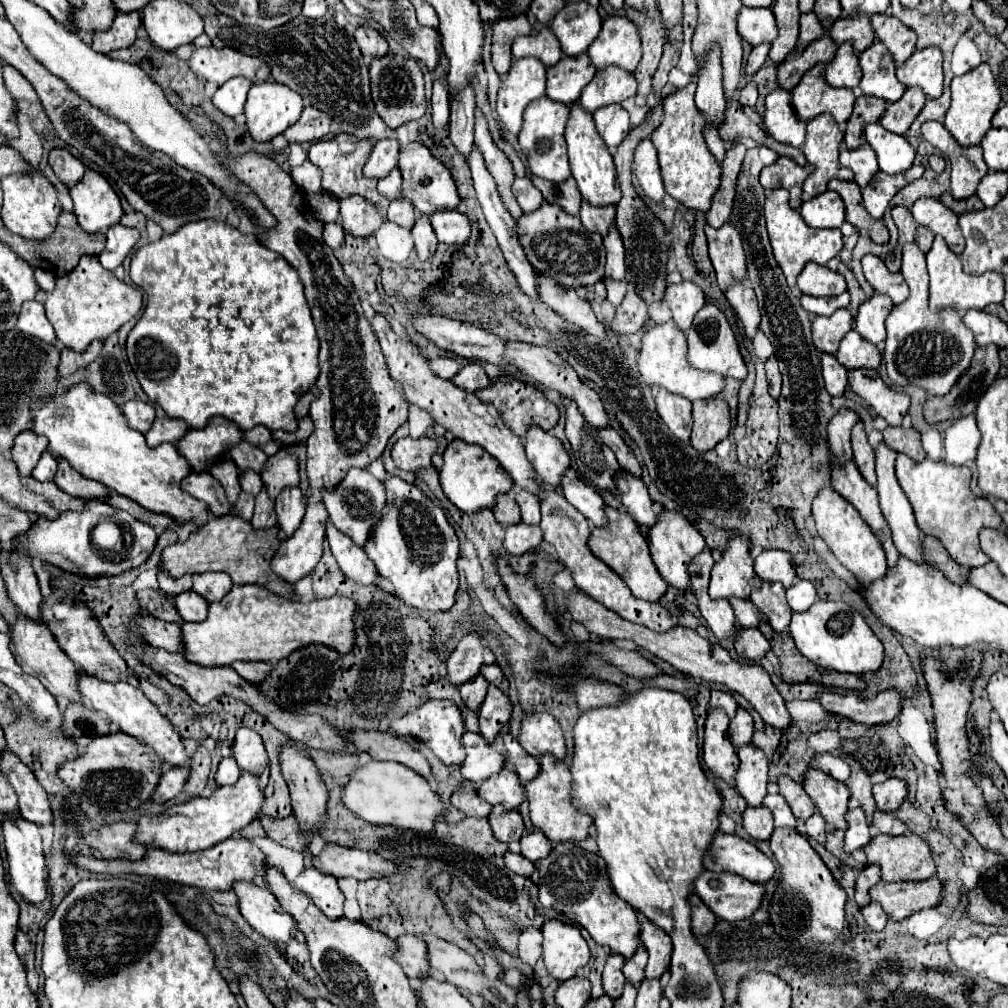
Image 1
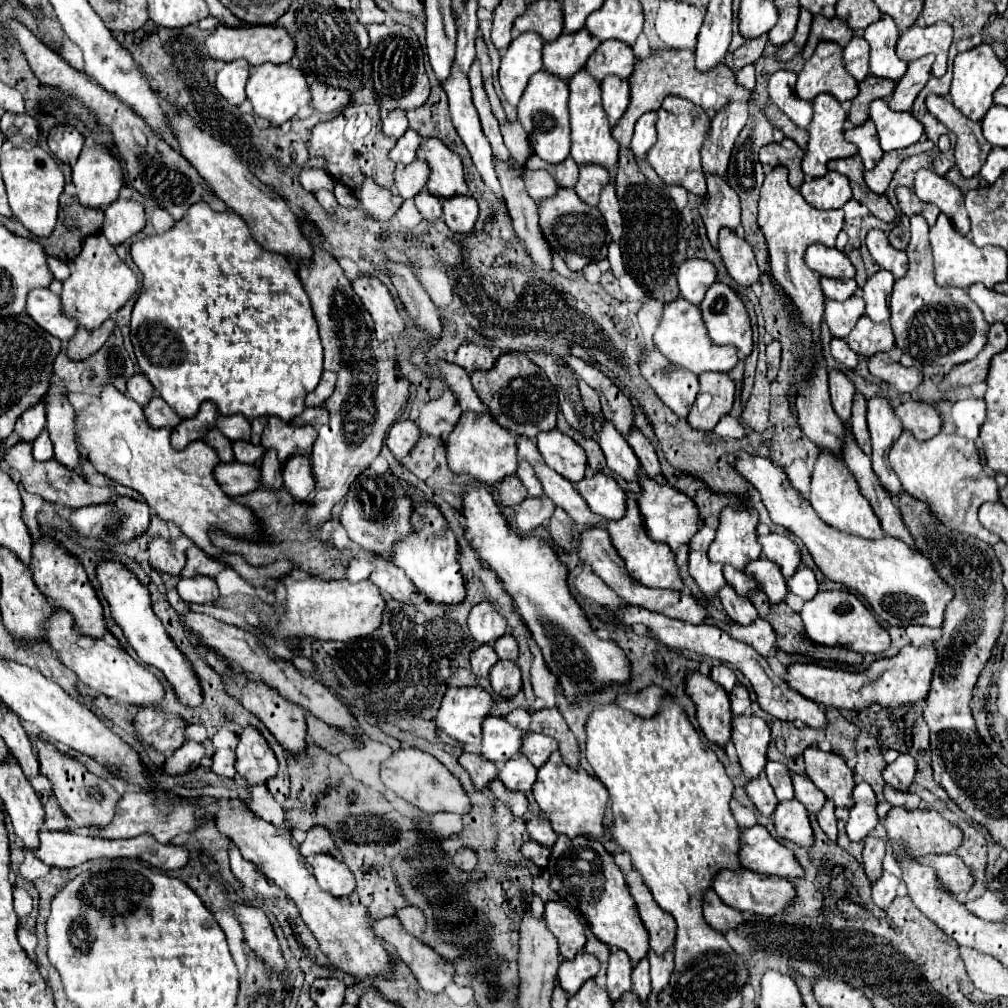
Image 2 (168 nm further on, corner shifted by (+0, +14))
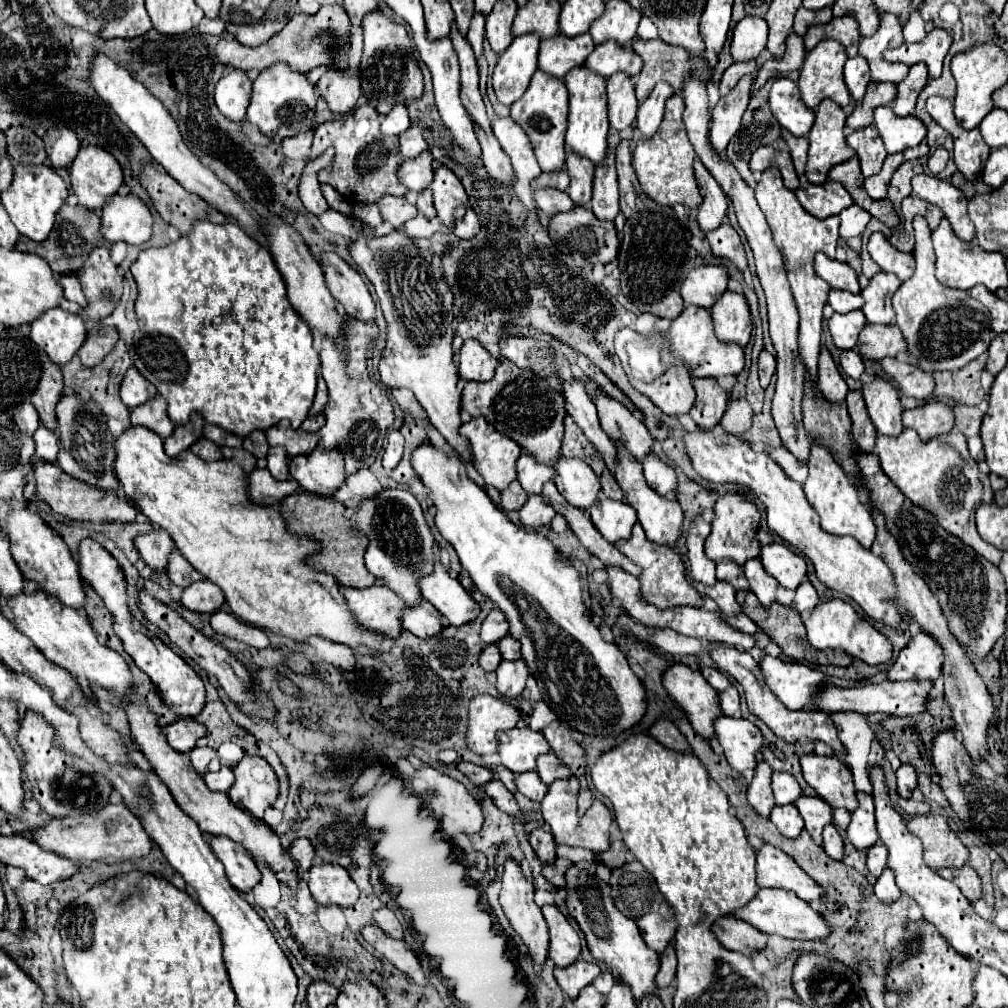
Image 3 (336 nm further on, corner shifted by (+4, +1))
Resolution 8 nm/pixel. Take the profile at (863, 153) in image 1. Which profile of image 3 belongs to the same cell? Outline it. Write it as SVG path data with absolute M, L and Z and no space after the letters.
M873 125L859 129L859 131L853 131L847 137L847 145L851 149L855 149L855 153L857 153L863 177L869 177L869 175L875 175L881 171L881 165L887 157L887 151L885 151L883 141Z

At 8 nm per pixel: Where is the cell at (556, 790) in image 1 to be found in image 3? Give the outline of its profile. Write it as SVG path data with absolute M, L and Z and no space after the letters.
M575 777L557 779L555 783L551 783L545 799L541 801L543 819L549 825L549 831L553 833L555 843L569 845L569 847L583 847L593 853L607 851L609 849L609 827L613 821L611 811L599 799L595 799L593 805L583 815L579 815L577 813L577 789L579 789L579 781Z

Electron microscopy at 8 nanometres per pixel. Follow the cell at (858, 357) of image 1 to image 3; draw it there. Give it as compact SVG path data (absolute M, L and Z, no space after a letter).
M865 325L859 333L857 351L865 359L881 361L885 357L905 355L907 343L897 325Z

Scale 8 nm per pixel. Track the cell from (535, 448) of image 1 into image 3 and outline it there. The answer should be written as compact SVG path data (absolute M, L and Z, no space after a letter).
M559 457L553 465L555 475L553 483L557 485L559 493L565 497L567 503L587 509L599 495L599 479L593 469L583 463L583 459L567 459Z

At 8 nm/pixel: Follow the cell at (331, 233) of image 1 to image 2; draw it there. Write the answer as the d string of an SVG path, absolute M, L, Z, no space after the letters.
M317 190L317 192L315 192L315 198L317 198L317 202L319 202L327 212L335 212L337 200L335 200L333 192L329 192L329 190Z

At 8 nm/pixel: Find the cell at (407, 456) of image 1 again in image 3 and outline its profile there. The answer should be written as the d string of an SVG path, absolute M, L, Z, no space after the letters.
M399 431L389 433L389 437L387 437L387 449L383 453L383 467L387 471L397 467L397 463L401 461L401 457L403 457L403 443L405 441L403 441L403 435Z

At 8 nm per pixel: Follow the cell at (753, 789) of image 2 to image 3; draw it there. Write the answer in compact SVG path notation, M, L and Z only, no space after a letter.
M759 761L753 781L747 789L747 801L761 817L769 817L771 809L775 807L775 799L771 793L771 773L771 767L765 761Z

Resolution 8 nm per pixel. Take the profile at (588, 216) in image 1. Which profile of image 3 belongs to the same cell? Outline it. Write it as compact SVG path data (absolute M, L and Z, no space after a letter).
M567 155L567 169L569 177L573 179L573 187L569 185L567 195L571 197L573 191L573 203L579 207L591 205L591 189L593 189L593 177L595 177L595 165L589 159L583 159L579 155Z

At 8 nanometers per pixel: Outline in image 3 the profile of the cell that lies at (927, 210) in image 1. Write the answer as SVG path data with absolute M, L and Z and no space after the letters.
M915 175L911 179L913 193L937 207L941 207L945 219L951 223L955 235L961 241L971 241L975 237L975 227L967 215L967 199L965 195L953 187L949 181L939 181L931 175Z

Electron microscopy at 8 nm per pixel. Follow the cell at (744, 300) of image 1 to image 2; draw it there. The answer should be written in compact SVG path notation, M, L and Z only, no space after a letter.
M727 226L719 230L717 250L735 282L739 282L741 286L751 286L755 280L759 280L755 254L747 240L739 236L735 230Z

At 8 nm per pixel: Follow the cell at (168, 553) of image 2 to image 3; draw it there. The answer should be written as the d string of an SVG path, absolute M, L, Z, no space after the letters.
M153 531L149 535L139 535L135 539L135 545L143 561L157 573L163 573L167 569L167 559L175 549L173 539L169 537L167 531Z

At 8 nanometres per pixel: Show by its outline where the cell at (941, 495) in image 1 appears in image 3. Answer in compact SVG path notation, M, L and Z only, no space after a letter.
M903 429L899 437L877 437L875 453L885 475L901 489L907 499L935 515L937 523L947 533L959 537L993 565L1001 561L1003 551L983 541L975 529L975 511L979 505L993 501L993 491L989 477L981 473L977 463L969 457L963 435L949 433L931 441L921 441L913 429Z

